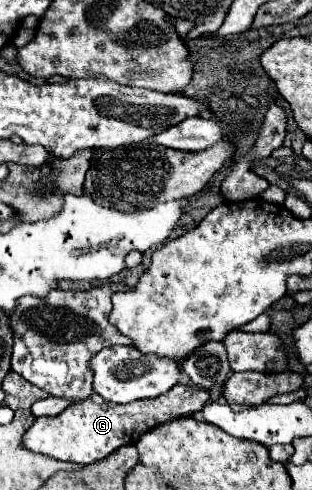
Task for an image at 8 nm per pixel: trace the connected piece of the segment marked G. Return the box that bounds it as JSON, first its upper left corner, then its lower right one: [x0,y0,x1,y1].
[24,384,208,466]

